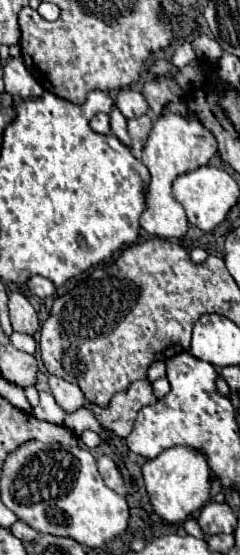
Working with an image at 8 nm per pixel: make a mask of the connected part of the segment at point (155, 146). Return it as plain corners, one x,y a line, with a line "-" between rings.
168,108
154,120
152,134
148,136
148,142
142,150
142,162
152,174
152,180
148,184
146,194
146,210
140,216
140,226
160,238
182,238
188,230
188,218
184,208
176,202
172,194
172,182
174,178
196,170
198,166
206,166
210,158
216,154
216,138
210,130
202,126
202,122
196,118
196,114
188,114
190,118
184,118
184,114
170,112

